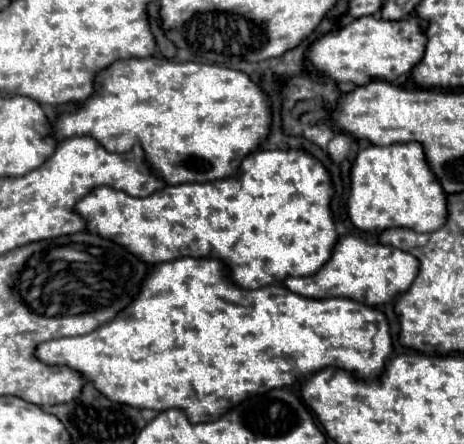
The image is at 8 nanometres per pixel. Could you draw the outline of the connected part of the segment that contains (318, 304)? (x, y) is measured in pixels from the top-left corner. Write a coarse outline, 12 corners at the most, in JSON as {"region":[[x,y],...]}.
{"region":[[221,260],[41,342],[109,400],[191,424],[323,366],[377,378],[383,312]]}

